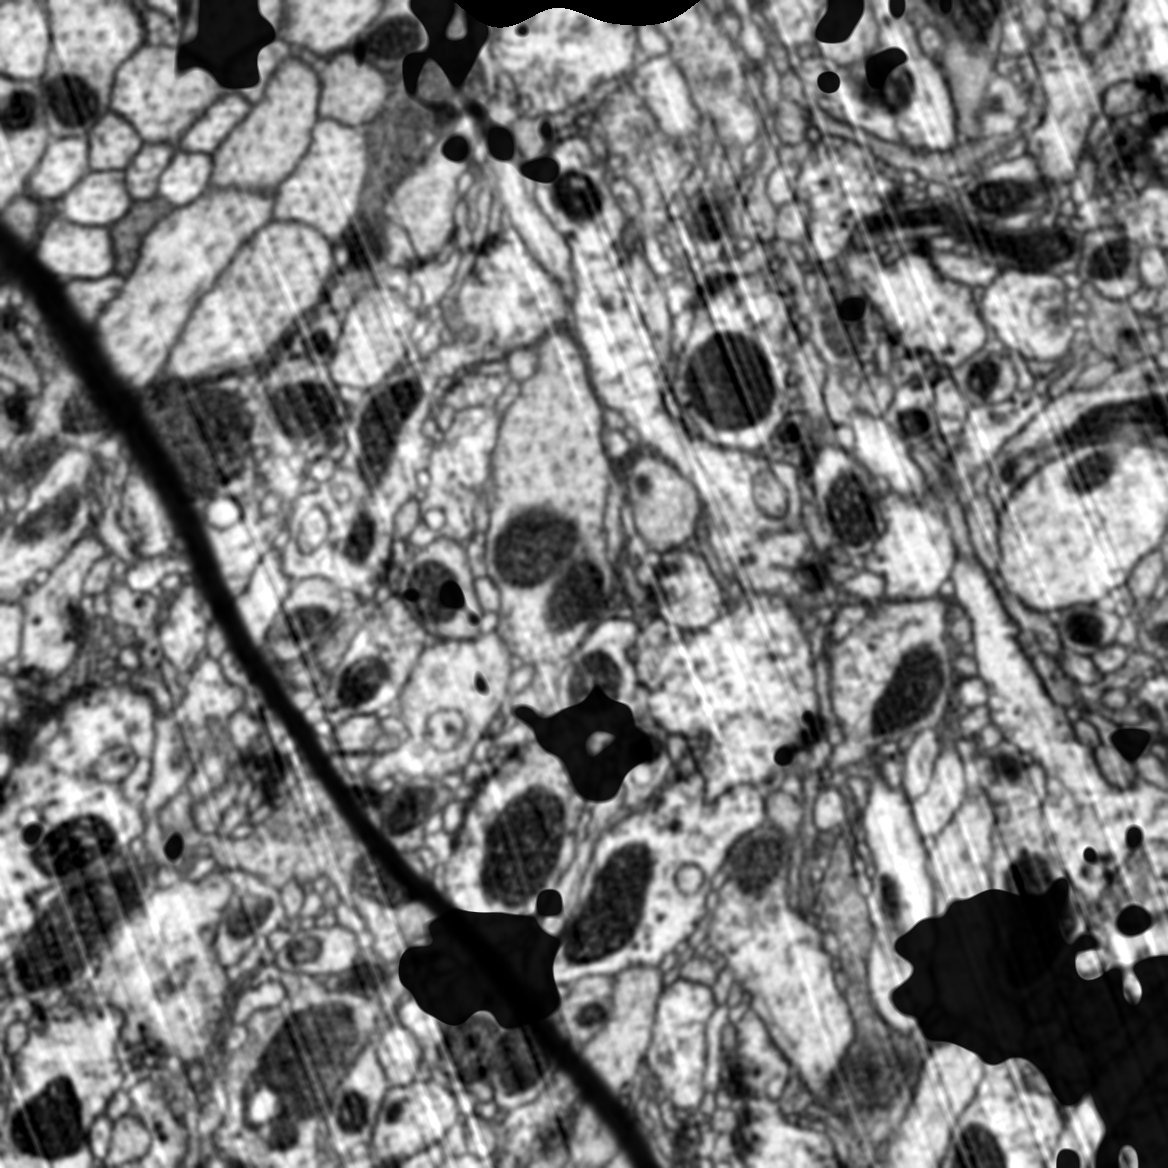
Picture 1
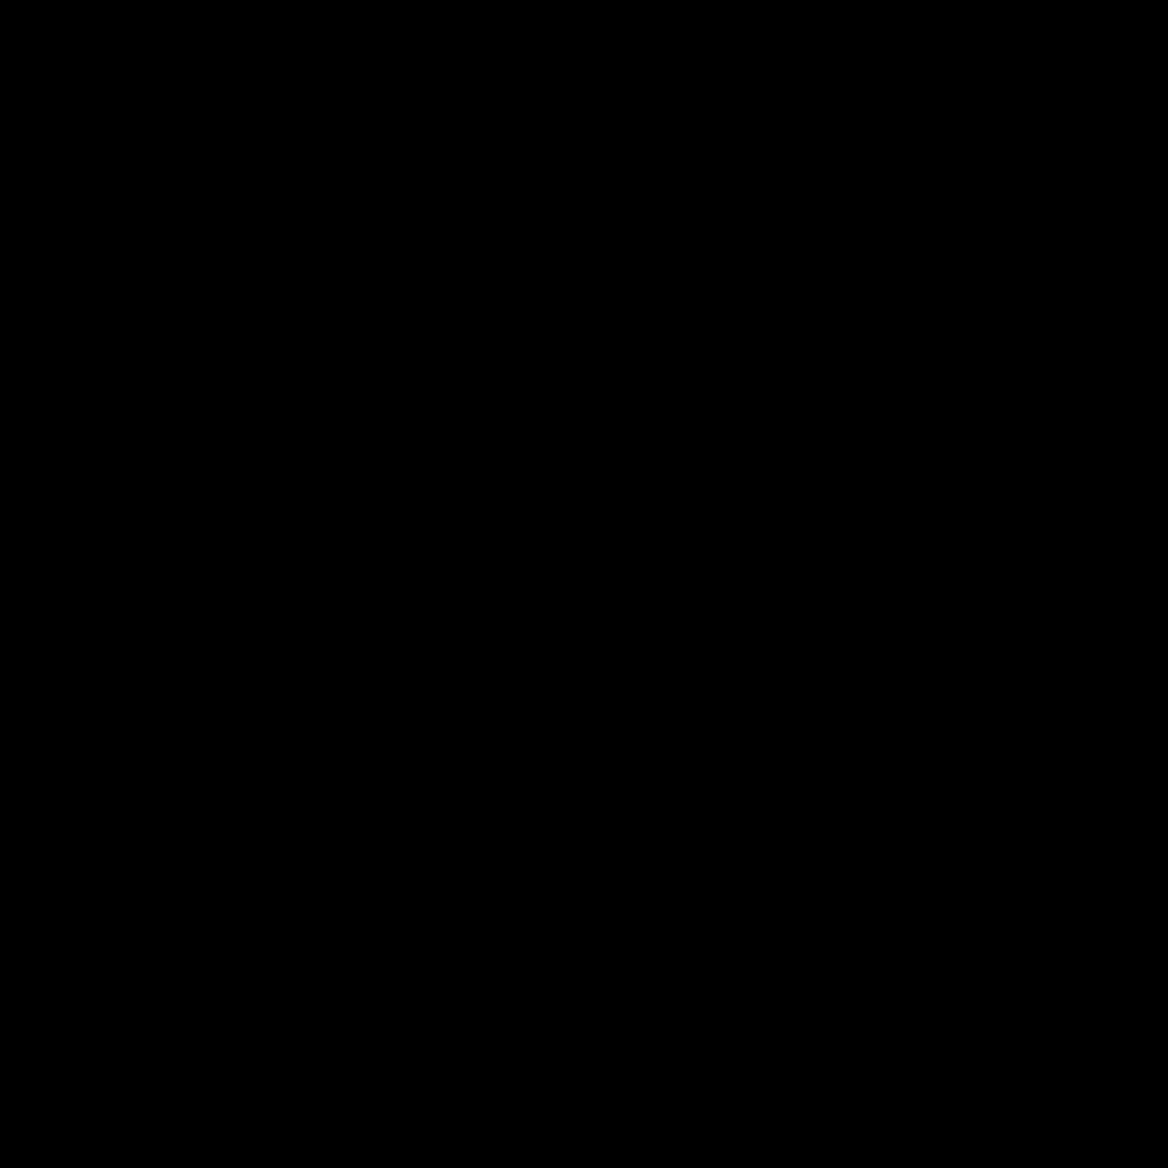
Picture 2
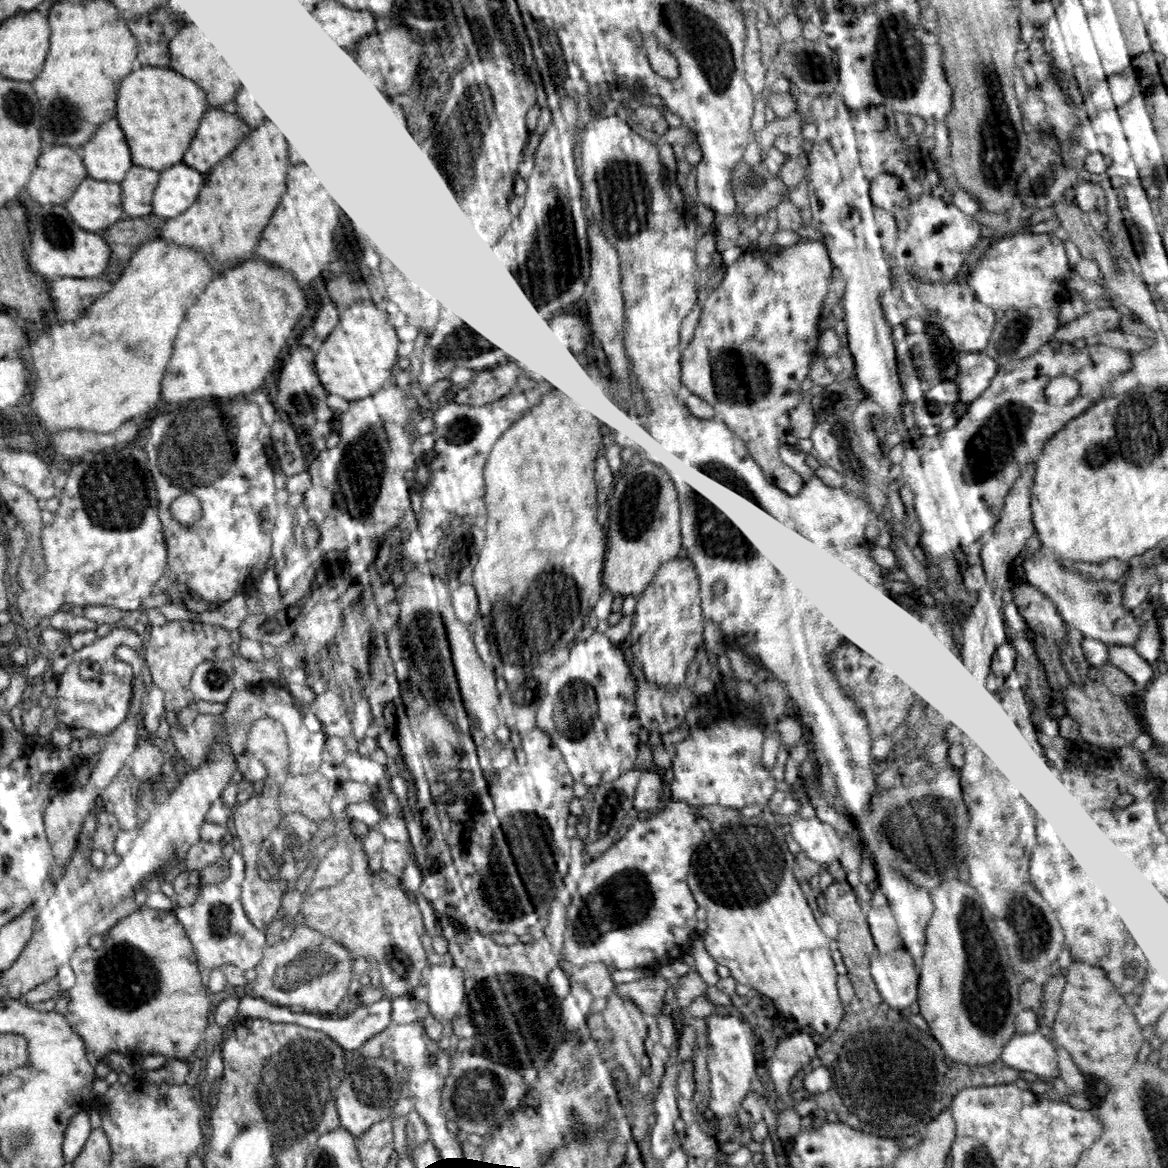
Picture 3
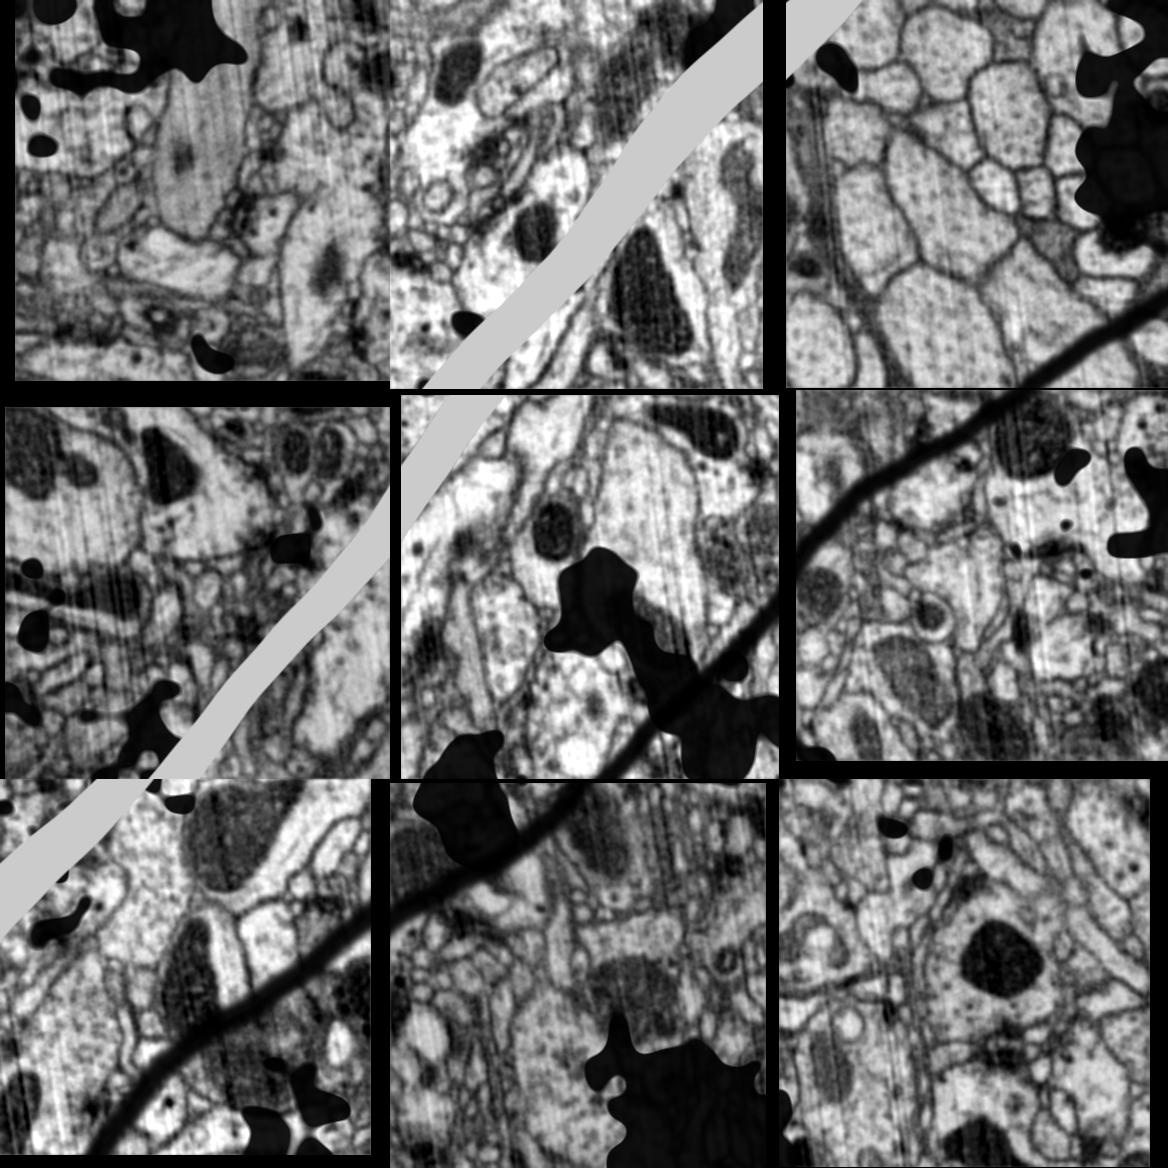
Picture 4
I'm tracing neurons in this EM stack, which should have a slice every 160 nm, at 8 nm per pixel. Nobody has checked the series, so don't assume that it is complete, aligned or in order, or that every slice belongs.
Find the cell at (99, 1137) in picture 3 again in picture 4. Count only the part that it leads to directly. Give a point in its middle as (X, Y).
(1050, 1139)

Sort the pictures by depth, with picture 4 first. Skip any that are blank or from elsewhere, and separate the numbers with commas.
4, 3, 1

